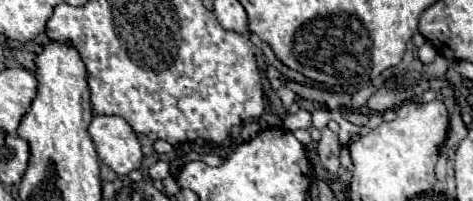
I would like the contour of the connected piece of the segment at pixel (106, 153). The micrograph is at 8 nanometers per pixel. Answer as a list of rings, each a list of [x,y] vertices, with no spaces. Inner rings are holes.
[[[95,115],[89,125],[97,155],[117,175],[127,175],[141,165],[143,153],[131,125],[123,117]]]

